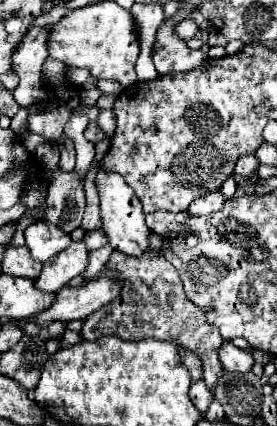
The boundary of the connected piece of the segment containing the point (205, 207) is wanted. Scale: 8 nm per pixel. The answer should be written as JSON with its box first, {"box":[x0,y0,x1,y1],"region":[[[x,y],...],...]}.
{"box":[187,190,225,216],"region":[[[217,190],[217,192],[205,194],[205,196],[197,198],[197,200],[193,200],[191,206],[187,208],[187,214],[189,214],[189,216],[207,216],[207,214],[217,212],[223,204],[225,204],[225,198],[223,198],[223,194]]]}

